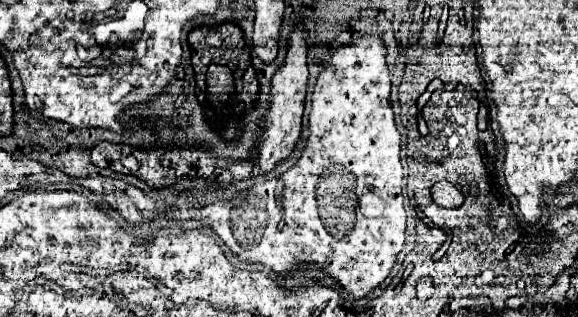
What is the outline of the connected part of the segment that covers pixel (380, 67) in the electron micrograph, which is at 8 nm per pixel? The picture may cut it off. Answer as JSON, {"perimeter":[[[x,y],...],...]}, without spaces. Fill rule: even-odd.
{"perimeter":[[[365,35],[355,45],[339,47],[333,53],[333,61],[324,66],[317,79],[309,113],[311,135],[297,165],[285,175],[241,193],[239,199],[194,207],[185,212],[177,209],[178,217],[177,212],[171,210],[169,219],[201,221],[211,227],[241,261],[261,263],[277,277],[293,277],[299,270],[306,276],[306,267],[300,267],[300,263],[317,263],[320,276],[335,279],[355,299],[367,297],[367,293],[391,275],[405,241],[403,171],[399,159],[401,135],[395,127],[390,73],[385,57],[387,49],[375,35]],[[319,207],[327,211],[327,217],[321,219]]]}

